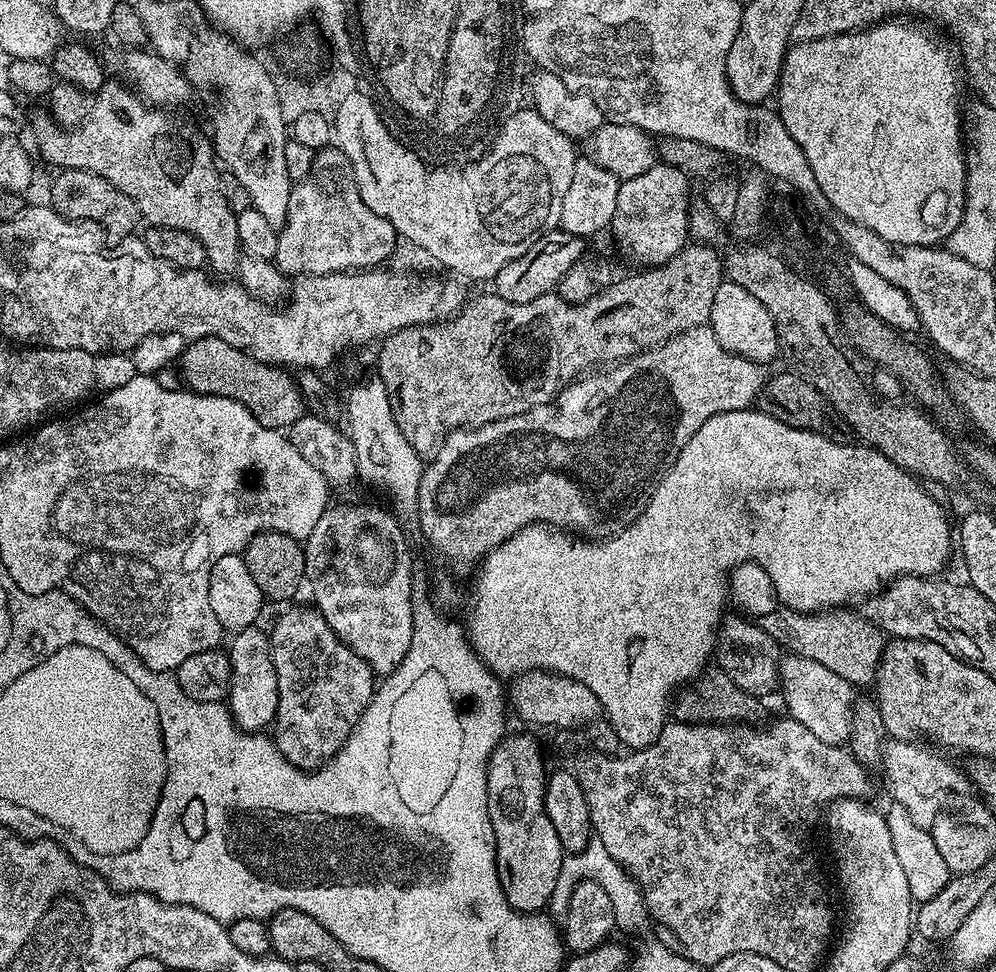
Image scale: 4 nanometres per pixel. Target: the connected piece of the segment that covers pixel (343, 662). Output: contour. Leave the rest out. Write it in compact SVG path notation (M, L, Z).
M315 607L288 608L276 620L276 625L270 628L270 643L272 646L272 661L274 674L278 674L278 710L274 721L274 739L276 749L295 768L315 770L328 763L336 751L352 736L356 723L362 718L366 706L372 701L374 691L374 673L365 660L358 658L350 646L346 646L330 630L326 618L317 612Z

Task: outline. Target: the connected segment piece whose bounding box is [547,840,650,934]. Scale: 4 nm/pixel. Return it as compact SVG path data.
M591 841L586 852L567 853L558 872L557 885L551 898L548 900L547 911L553 923L562 926L569 912L570 897L573 894L574 886L582 880L594 880L599 883L602 890L609 895L610 904L614 911L614 920L617 931L626 934L640 934L650 925L648 907L645 906L644 896L639 886L633 882L633 878L620 864L610 858L606 848L599 841Z

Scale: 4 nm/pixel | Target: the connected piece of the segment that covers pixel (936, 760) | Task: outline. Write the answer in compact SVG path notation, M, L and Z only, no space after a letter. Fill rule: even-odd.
M892 740L884 749L882 769L884 768L884 780L888 783L891 799L901 804L910 814L910 818L914 818L914 826L931 829L936 819L945 815L952 795L963 790L964 784L966 785L966 776L950 761L943 760L939 756L941 755L939 751L927 752L920 747L924 746L907 740Z

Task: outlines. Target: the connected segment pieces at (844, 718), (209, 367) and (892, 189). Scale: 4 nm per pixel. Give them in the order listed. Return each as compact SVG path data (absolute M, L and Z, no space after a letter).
M789 655L779 667L779 691L784 691L787 715L802 722L810 734L822 738L827 744L843 745L852 734L852 705L854 686L818 662L801 656Z
M207 336L201 340L185 343L184 353L180 355L178 361L179 368L180 376L184 379L183 387L187 391L218 398L232 398L234 402L246 406L246 410L250 410L250 414L254 414L254 418L258 418L258 422L262 422L262 426L267 428L286 430L294 422L298 422L298 418L306 415L306 401L300 393L299 383L293 377L291 380L288 377L291 375L285 369L275 364L263 364L261 360L255 360L250 353L234 348L222 342L220 338Z
M885 22L877 24L875 28L867 29L857 39L861 40L857 42L856 48L828 48L832 46L821 46L816 42L809 43L807 46L789 47L780 71L778 115L786 130L790 130L790 138L794 138L794 142L798 142L798 146L802 148L802 154L806 154L806 162L810 164L810 170L814 170L814 178L818 180L818 186L828 199L833 213L843 216L854 224L869 228L890 245L916 244L919 248L930 248L943 245L948 237L954 234L954 230L958 230L958 222L962 222L964 213L964 179L968 169L966 144L962 139L962 132L960 136L962 80L958 75L957 61L956 64L952 61L951 47L948 49L946 45L939 44L930 33L923 32L912 24L900 23L904 22Z

